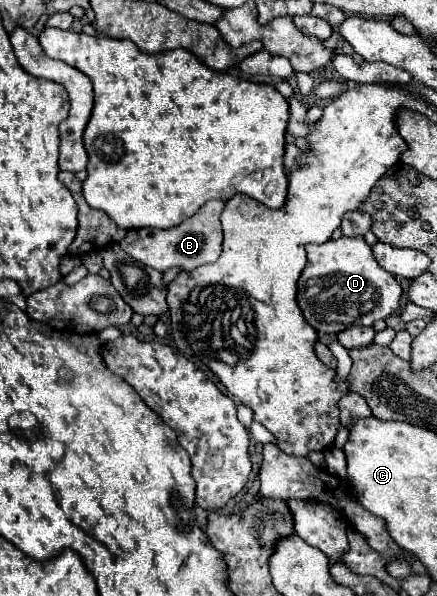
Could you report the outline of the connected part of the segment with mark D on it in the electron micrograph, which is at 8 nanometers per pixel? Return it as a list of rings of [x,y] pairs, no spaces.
[[[340,237],[338,241],[326,241],[322,245],[308,245],[308,263],[298,279],[298,305],[304,319],[318,333],[340,333],[352,325],[372,325],[376,319],[386,319],[388,315],[400,311],[402,287],[392,273],[382,269],[372,255],[370,245],[362,237]]]

